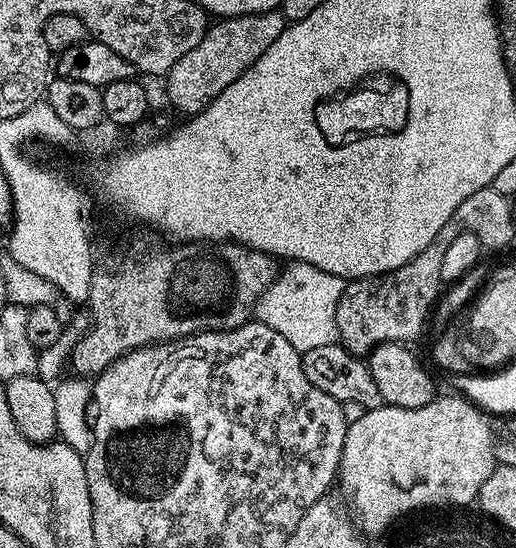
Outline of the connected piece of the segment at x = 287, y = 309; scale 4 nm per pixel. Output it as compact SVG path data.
M296 260L286 265L287 269L280 271L275 281L259 295L253 313L254 319L260 324L269 326L269 330L277 330L281 338L286 338L289 346L293 346L301 354L313 350L316 346L329 346L339 339L337 330L337 302L341 302L341 294L345 281L341 276L334 276L325 270L317 270L317 266L309 266Z

